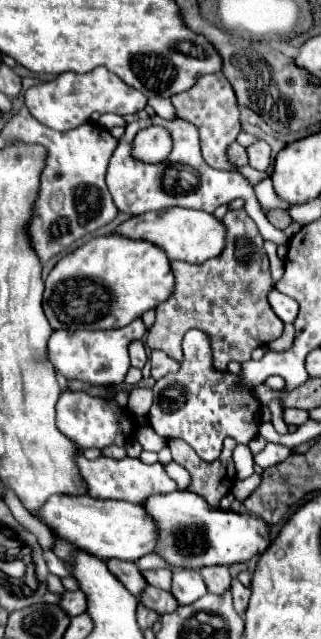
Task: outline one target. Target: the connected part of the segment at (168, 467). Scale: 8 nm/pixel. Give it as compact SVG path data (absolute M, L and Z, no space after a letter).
M171 461L168 464L163 465L169 477L171 477L177 483L179 490L186 490L190 485L191 478L187 470L177 463Z

